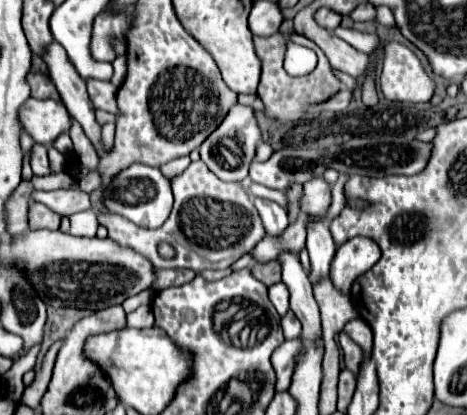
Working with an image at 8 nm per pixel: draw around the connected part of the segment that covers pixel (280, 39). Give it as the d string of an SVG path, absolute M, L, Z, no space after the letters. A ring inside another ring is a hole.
M274 33L270 37L254 37L254 49L258 53L258 59L262 61L262 81L260 81L260 87L258 87L258 95L264 101L266 115L276 117L282 123L298 119L300 113L304 113L308 105L326 101L330 95L334 95L340 89L340 81L334 77L334 73L330 69L330 63L328 63L328 57L324 55L322 49L314 41L310 41L310 39L306 39L306 37L298 35L298 33L294 33L290 39L294 43L298 43L298 45L304 45L304 47L310 47L312 51L316 51L316 55L318 55L318 69L314 69L312 73L308 73L304 77L292 77L282 67L286 37L280 35L280 33Z

